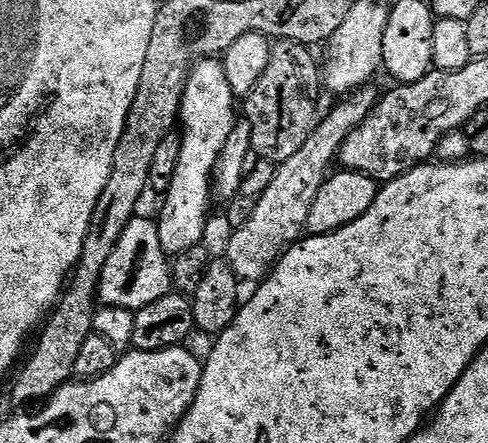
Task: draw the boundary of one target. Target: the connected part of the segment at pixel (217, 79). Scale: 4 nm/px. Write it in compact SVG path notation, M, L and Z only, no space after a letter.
M216 59L196 62L192 66L180 104L178 125L182 130L182 155L178 158L178 171L174 171L174 179L163 198L164 206L156 221L162 251L166 251L169 258L182 255L182 251L205 240L208 208L214 202L216 164L222 155L222 147L226 147L226 139L230 139L230 131L238 120L237 106L235 109L232 104L234 98L230 83L226 83L223 64Z

